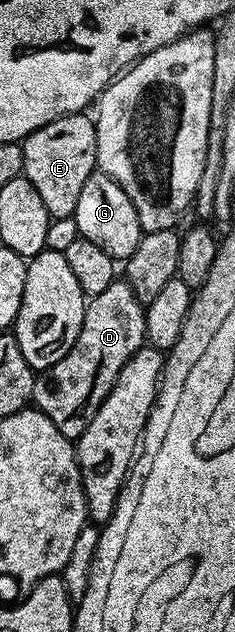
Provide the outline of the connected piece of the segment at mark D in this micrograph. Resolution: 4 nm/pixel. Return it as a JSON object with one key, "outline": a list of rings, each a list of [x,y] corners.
{"outline":[[[126,280],[112,282],[106,292],[98,292],[98,296],[87,299],[84,323],[70,352],[49,370],[36,374],[32,402],[62,436],[73,440],[82,436],[90,420],[94,420],[94,412],[98,412],[110,388],[114,388],[114,380],[118,380],[118,372],[122,372],[126,360],[145,345],[144,312],[145,307],[136,299]]]}

